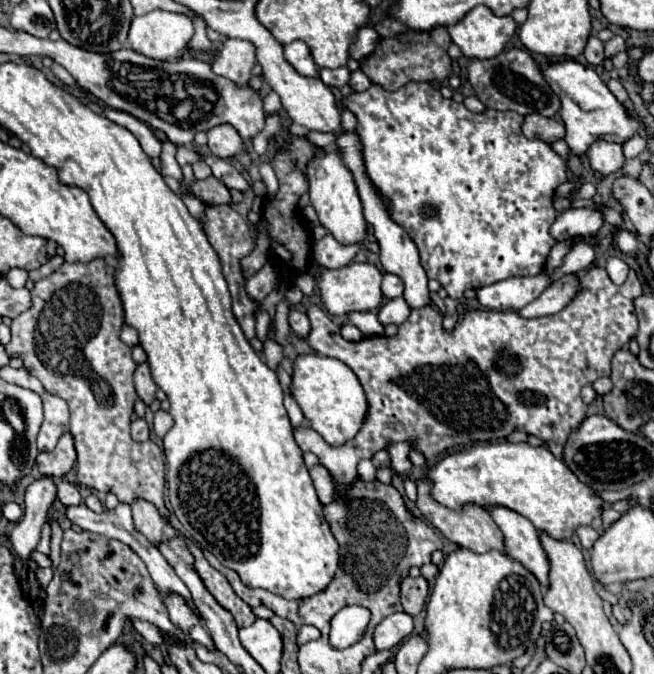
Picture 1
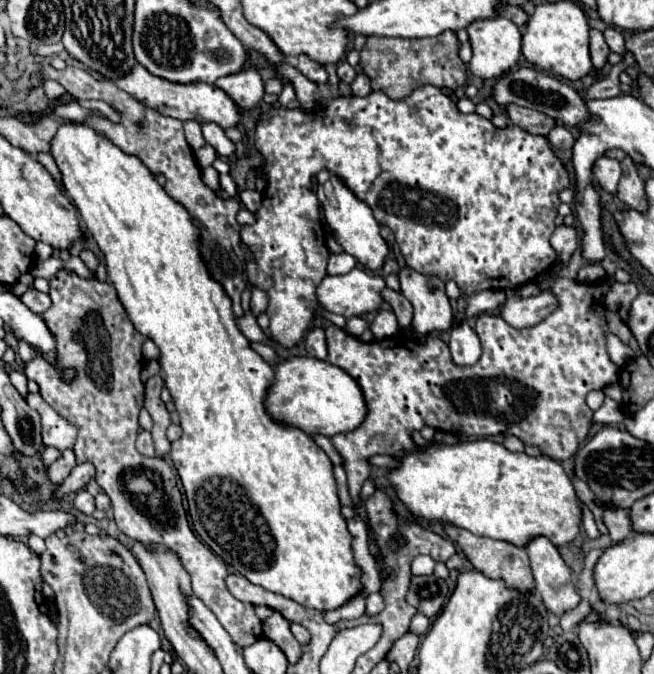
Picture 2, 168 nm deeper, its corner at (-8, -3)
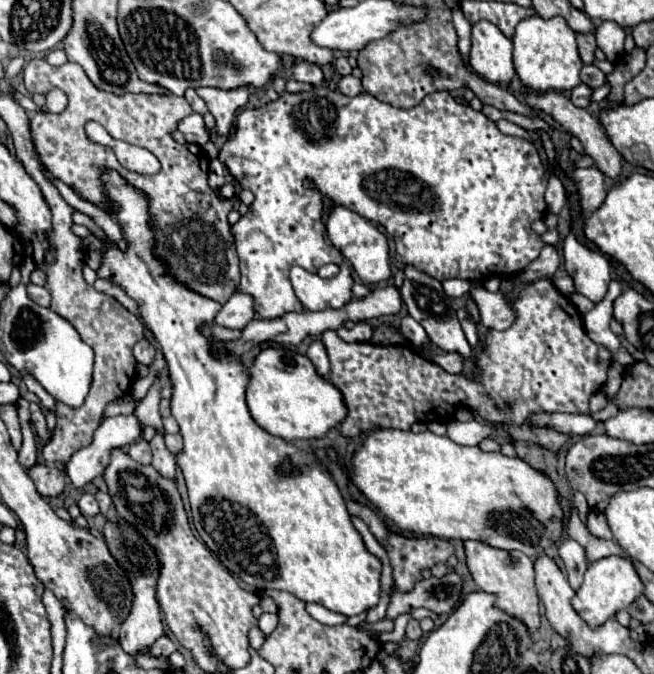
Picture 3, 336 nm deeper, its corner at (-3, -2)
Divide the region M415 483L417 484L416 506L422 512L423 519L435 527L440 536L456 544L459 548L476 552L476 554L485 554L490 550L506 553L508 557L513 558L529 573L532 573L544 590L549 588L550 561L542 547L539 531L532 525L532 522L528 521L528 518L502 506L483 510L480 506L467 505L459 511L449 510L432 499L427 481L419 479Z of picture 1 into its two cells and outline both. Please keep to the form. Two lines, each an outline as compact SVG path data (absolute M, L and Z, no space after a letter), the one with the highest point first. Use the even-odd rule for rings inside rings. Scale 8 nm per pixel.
M419 479L415 483L417 484L416 506L422 512L423 519L435 527L440 536L456 544L459 548L476 552L476 554L485 554L490 552L490 550L498 550L498 552L505 553L505 539L502 531L500 531L500 528L498 528L498 525L487 510L483 510L483 508L476 505L467 505L459 511L449 510L449 508L441 506L436 500L432 499L427 481Z
M487 508L490 516L504 536L505 553L524 566L546 590L549 588L550 561L540 538L539 531L528 518L508 508Z

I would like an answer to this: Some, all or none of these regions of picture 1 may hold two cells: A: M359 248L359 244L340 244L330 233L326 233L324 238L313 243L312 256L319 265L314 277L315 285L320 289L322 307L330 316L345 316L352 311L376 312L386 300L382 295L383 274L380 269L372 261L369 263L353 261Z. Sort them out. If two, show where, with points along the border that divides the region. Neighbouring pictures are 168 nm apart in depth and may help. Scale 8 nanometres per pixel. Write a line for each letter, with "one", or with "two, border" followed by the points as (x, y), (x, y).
A: two, border (352, 261), (336, 268), (319, 267)

